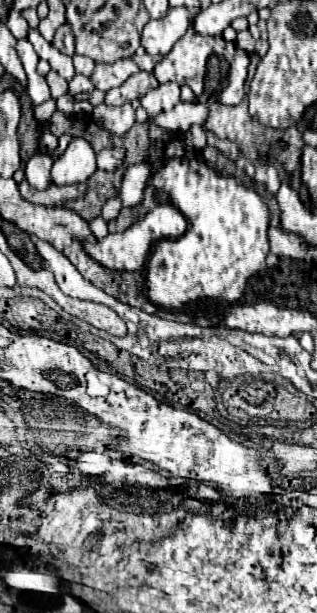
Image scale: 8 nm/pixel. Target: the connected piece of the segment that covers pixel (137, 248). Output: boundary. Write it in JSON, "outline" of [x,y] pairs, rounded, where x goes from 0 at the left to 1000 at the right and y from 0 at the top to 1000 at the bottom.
{"outline":[[[505,333],[486,343],[473,343],[454,356],[435,356],[391,378],[341,382],[334,388],[303,392],[303,395],[265,392],[259,401],[265,401],[271,414],[328,437],[372,440],[372,444],[391,444],[391,440],[429,444],[429,440],[448,440],[448,431],[461,427],[461,418],[467,418],[467,408],[473,408],[479,395],[492,395],[498,388],[562,388],[580,378],[587,378],[587,359],[574,356],[568,343],[549,339],[543,333]]]}

